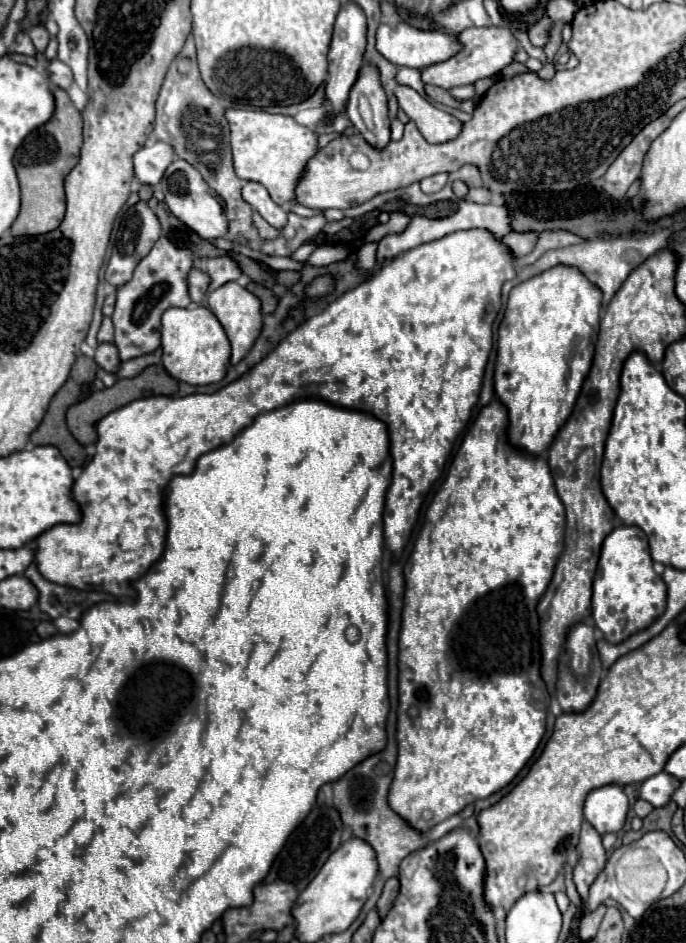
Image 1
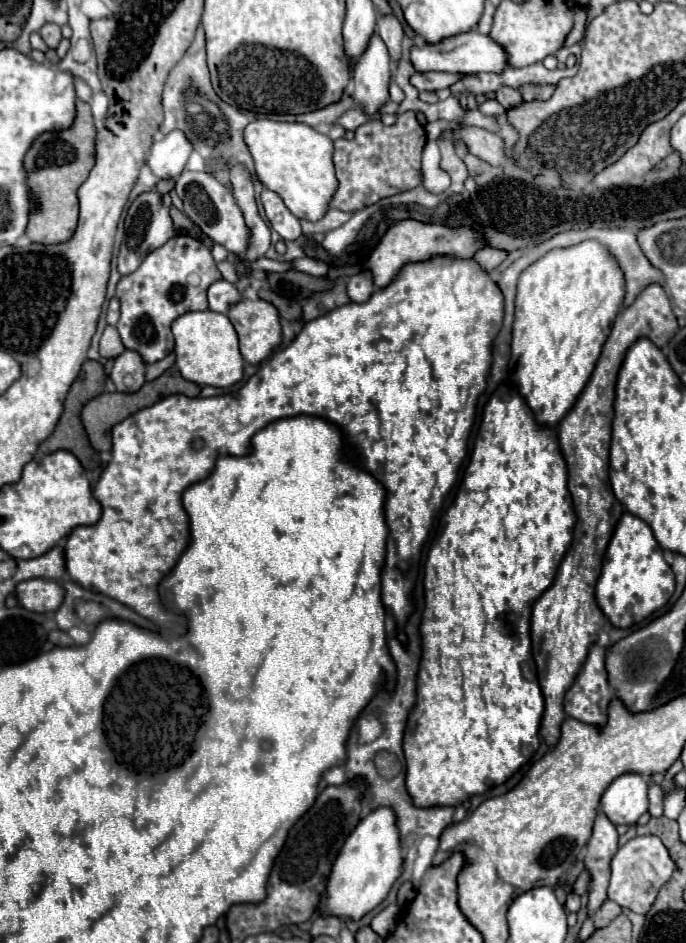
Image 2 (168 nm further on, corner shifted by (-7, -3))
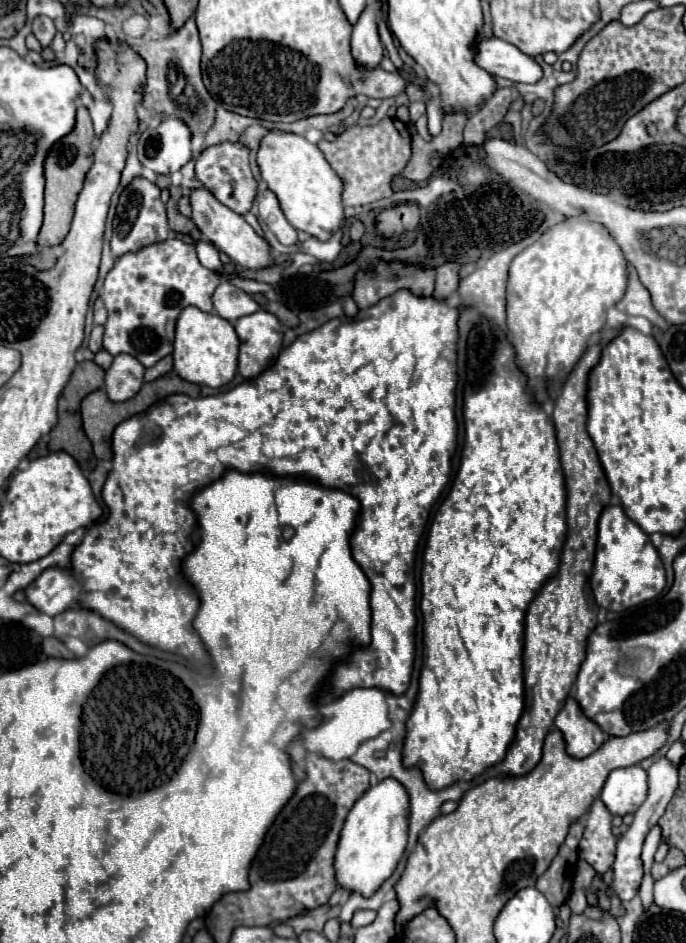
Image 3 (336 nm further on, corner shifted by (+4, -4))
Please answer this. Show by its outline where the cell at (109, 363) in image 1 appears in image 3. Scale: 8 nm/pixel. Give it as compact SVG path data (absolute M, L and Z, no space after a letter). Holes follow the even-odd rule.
M115 355L111 367L105 373L105 389L111 401L131 399L143 385L145 367L133 359L133 355Z

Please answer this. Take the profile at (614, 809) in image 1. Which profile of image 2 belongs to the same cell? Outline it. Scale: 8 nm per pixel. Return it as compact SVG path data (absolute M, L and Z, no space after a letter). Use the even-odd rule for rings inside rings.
M628 772L618 776L604 792L600 810L618 824L636 824L648 810L648 782L642 774Z

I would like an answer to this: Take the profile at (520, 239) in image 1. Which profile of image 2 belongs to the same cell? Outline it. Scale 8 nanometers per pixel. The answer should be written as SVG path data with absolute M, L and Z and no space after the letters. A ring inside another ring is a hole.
M480 248L480 250L472 256L472 260L478 262L480 268L486 270L486 272L494 270L504 258L506 258L506 252L502 252L502 250L494 250L494 248Z

